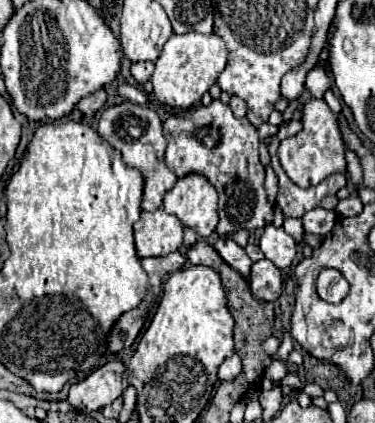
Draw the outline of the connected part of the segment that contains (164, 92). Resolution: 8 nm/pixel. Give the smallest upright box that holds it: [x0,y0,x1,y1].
[151,31,227,109]

